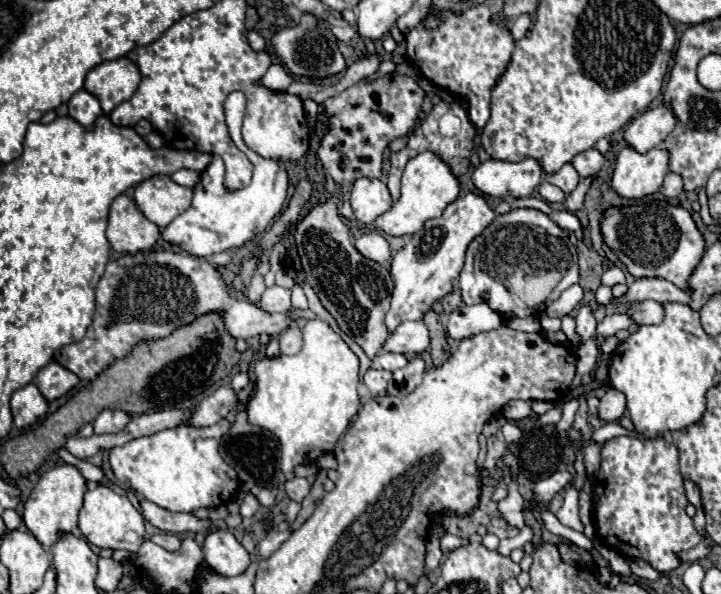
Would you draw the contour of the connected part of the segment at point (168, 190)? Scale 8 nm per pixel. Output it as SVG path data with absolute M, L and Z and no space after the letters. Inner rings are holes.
M156 175L136 187L134 201L152 223L164 229L174 217L188 209L192 193L192 187L174 183L170 175Z

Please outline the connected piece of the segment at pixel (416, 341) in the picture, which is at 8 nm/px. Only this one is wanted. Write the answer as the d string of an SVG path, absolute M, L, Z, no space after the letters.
M406 321L398 325L396 333L388 335L384 351L394 351L406 357L414 357L426 351L428 345L430 345L430 337L424 321Z

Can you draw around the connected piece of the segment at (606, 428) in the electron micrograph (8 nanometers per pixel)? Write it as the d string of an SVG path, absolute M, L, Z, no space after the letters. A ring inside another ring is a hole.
M610 422L594 430L592 432L592 440L598 443L604 443L612 438L624 435L630 435L639 439L642 438L642 435L635 430L629 433L629 431L623 428L618 422Z

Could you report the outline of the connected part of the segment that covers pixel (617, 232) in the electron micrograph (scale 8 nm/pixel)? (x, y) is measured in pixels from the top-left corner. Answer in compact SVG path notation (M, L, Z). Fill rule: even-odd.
M656 195L634 201L624 211L608 209L602 219L602 235L604 243L616 251L634 277L662 277L680 289L686 289L692 269L704 255L704 239L692 215L684 207L674 207Z

